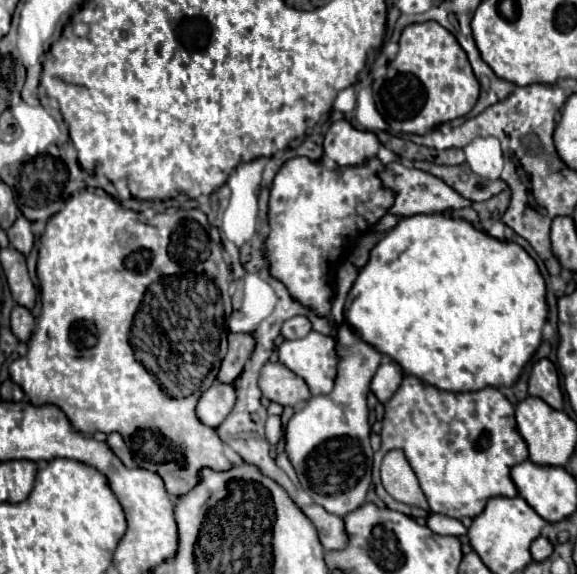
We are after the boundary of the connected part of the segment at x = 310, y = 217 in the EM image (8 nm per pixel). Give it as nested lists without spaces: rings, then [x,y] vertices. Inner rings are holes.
[[[293,157],[273,177],[267,211],[269,235],[263,255],[267,257],[271,277],[287,287],[293,301],[299,301],[317,317],[331,319],[337,267],[347,259],[357,237],[373,231],[395,201],[395,193],[381,183],[379,167],[381,161],[377,157],[367,159],[359,167],[341,167],[339,171],[327,169],[323,161]],[[293,279],[295,283],[289,283]]]

